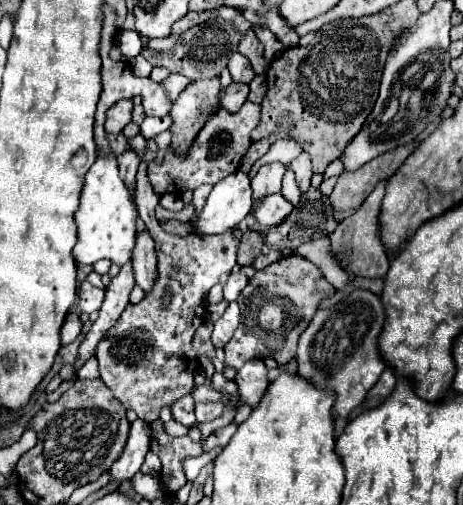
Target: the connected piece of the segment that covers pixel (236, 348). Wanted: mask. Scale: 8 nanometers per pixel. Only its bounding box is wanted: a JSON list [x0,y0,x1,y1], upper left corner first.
[223,255,335,371]

